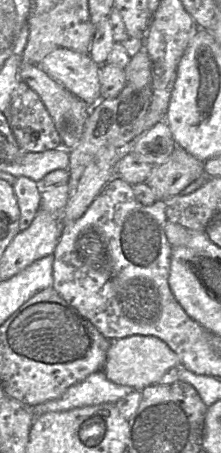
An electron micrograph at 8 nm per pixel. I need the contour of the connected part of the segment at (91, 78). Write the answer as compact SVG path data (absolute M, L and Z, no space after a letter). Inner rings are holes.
M58 48L42 59L40 67L88 105L95 105L102 99L100 67L88 54Z

